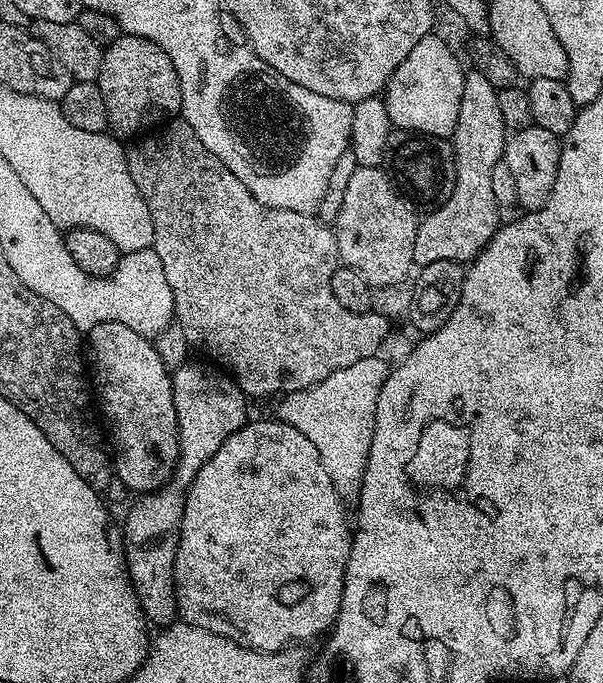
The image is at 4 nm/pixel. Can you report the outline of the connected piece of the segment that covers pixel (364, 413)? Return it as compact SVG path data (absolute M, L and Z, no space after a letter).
M379 355L367 356L358 362L354 362L354 366L346 366L342 378L327 376L322 378L322 382L318 382L306 390L283 393L279 397L280 405L277 406L275 412L281 422L294 426L294 430L306 434L306 438L310 438L310 442L314 442L314 446L322 458L322 466L332 470L335 469L335 464L340 464L340 476L338 471L331 471L330 482L334 482L340 499L345 502L359 501L362 482L366 474L366 462L370 458L378 394L382 390L390 371L390 364L380 359Z

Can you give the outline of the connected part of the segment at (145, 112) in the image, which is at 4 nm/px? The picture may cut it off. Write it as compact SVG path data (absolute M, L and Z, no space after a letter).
M121 34L113 44L107 45L103 49L98 83L102 90L102 102L106 102L108 127L117 137L139 137L141 134L147 133L149 130L181 115L182 90L178 82L178 74L174 70L174 62L161 48L154 46L154 42L150 42L141 36Z

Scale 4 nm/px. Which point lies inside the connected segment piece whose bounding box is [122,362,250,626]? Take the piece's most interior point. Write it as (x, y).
(209, 406)

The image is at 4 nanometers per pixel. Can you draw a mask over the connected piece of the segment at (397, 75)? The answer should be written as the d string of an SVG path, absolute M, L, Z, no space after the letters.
M429 34L423 36L422 39L414 45L414 50L410 50L410 54L406 54L406 58L402 61L402 66L398 66L398 70L394 70L394 74L389 78L388 87L384 89L382 99L386 110L390 114L390 122L393 128L405 128L407 132L424 132L427 136L442 136L448 138L451 137L453 130L458 126L458 106L462 106L462 86L464 85L464 73L466 68L462 60L462 65L460 65L460 60L452 53L451 46L448 45L442 37L436 35L437 34Z

